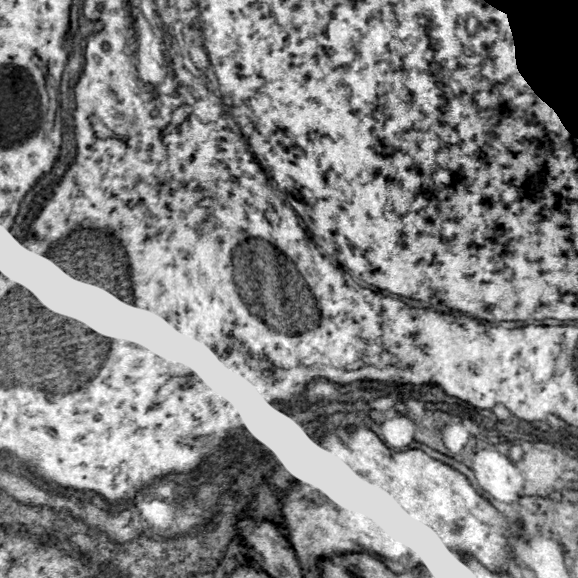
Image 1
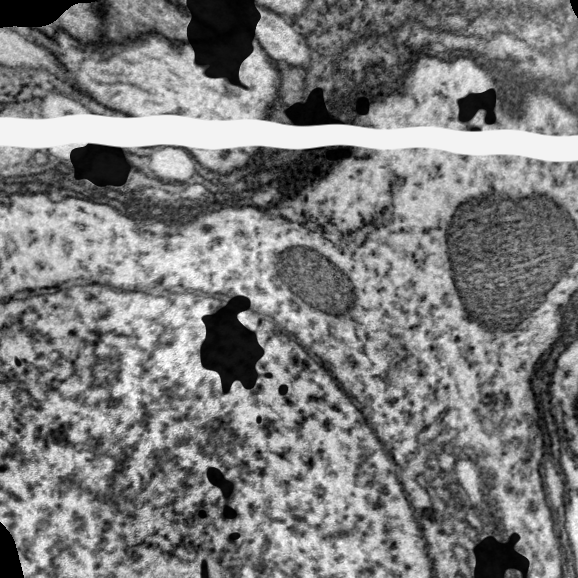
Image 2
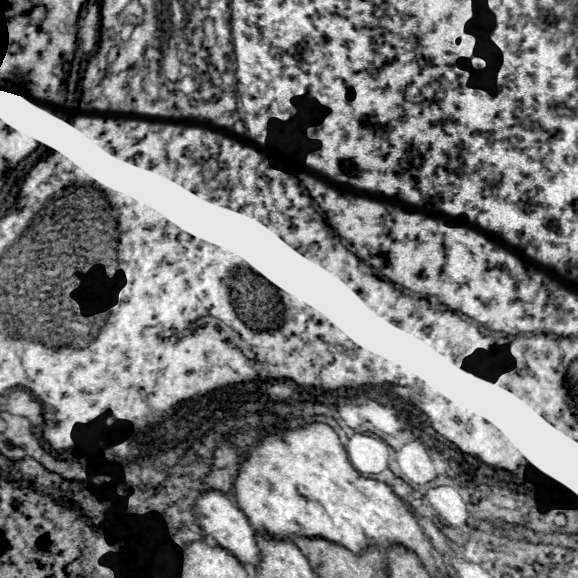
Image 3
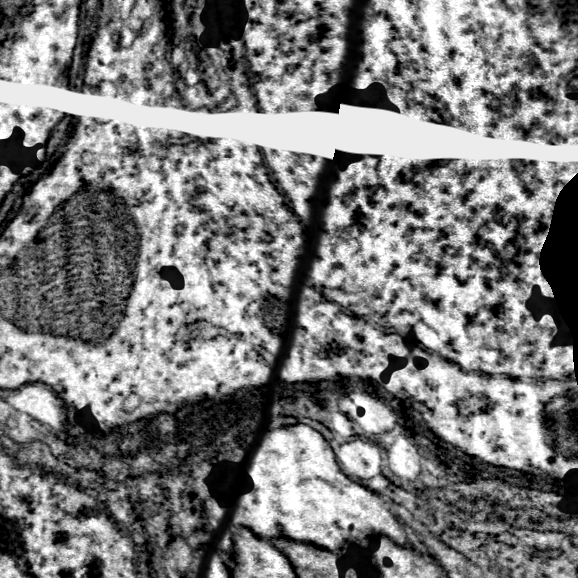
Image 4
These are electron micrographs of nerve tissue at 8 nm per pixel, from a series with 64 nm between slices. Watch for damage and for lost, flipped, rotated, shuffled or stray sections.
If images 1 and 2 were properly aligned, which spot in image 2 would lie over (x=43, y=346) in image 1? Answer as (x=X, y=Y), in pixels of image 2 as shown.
(x=510, y=234)

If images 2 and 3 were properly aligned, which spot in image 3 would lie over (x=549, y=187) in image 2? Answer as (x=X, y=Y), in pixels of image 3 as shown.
(x=0, y=352)

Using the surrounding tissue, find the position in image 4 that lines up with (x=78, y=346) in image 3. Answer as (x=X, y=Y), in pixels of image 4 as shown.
(x=95, y=349)

